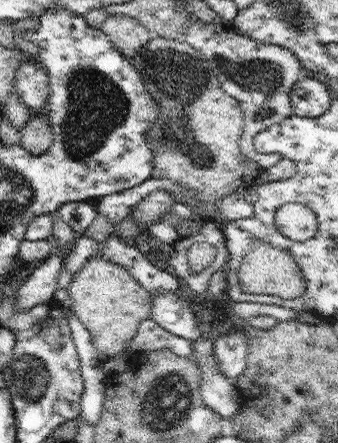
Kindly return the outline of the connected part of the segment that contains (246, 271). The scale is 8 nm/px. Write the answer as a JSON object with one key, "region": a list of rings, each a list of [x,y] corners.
{"region":[[[266,236],[254,239],[253,243],[250,243],[248,252],[244,253],[241,259],[237,281],[239,281],[241,291],[246,294],[297,299],[307,291],[307,281],[303,279],[302,272],[299,271],[299,264],[295,263],[295,257],[291,256],[291,252],[287,252],[287,249],[279,249],[276,245],[271,244]]]}

